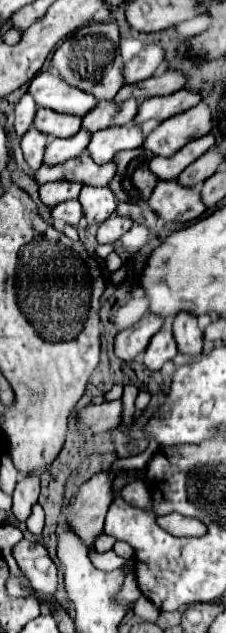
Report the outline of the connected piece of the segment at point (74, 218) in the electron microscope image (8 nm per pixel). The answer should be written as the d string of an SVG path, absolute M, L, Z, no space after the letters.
M69 199L69 201L61 201L59 205L53 207L51 211L51 217L55 221L61 221L61 223L69 223L73 227L79 225L81 217L83 217L83 207L79 203L79 199Z

